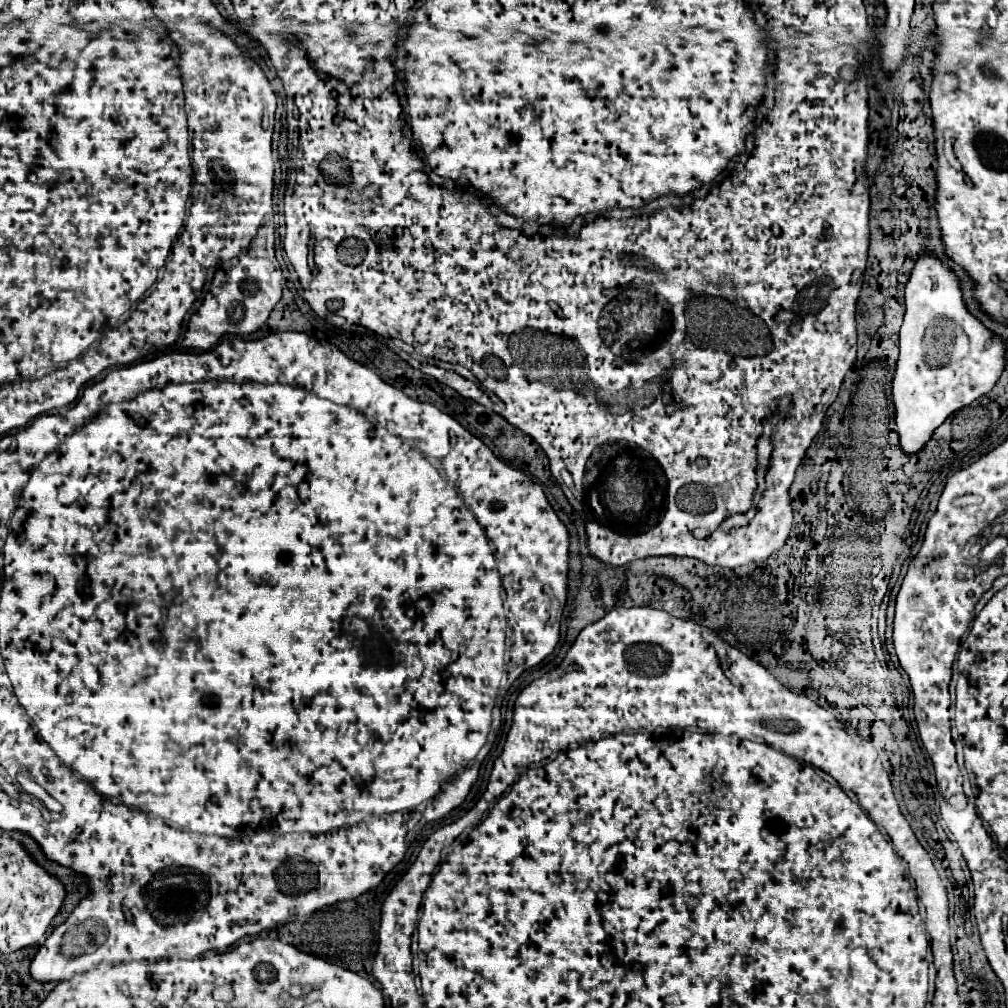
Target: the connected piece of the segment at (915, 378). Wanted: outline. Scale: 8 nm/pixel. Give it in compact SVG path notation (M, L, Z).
M927 252L915 262L905 288L905 306L905 320L899 330L899 358L895 376L891 380L891 402L895 404L895 426L901 450L903 454L913 456L929 444L935 430L953 412L969 406L995 386L1005 368L1005 346L1003 340L991 334L975 316L967 312L955 274L941 260L929 256Z

